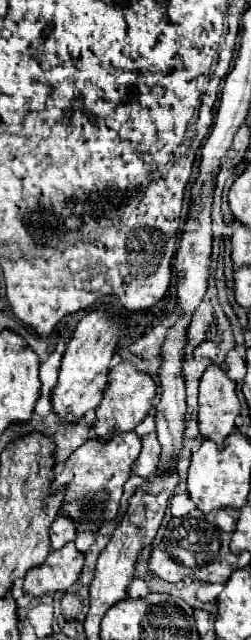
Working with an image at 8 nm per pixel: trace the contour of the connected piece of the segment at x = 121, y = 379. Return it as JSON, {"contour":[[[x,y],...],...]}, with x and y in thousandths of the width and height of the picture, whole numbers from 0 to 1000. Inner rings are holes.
{"contour":[[[474,566],[442,581],[434,581],[434,606],[410,616],[402,631],[386,634],[386,653],[378,653],[378,675],[394,688],[426,688],[450,678],[530,672],[602,641],[602,625],[618,622],[625,603],[610,591],[586,581],[562,581],[538,575],[522,566]]]}

